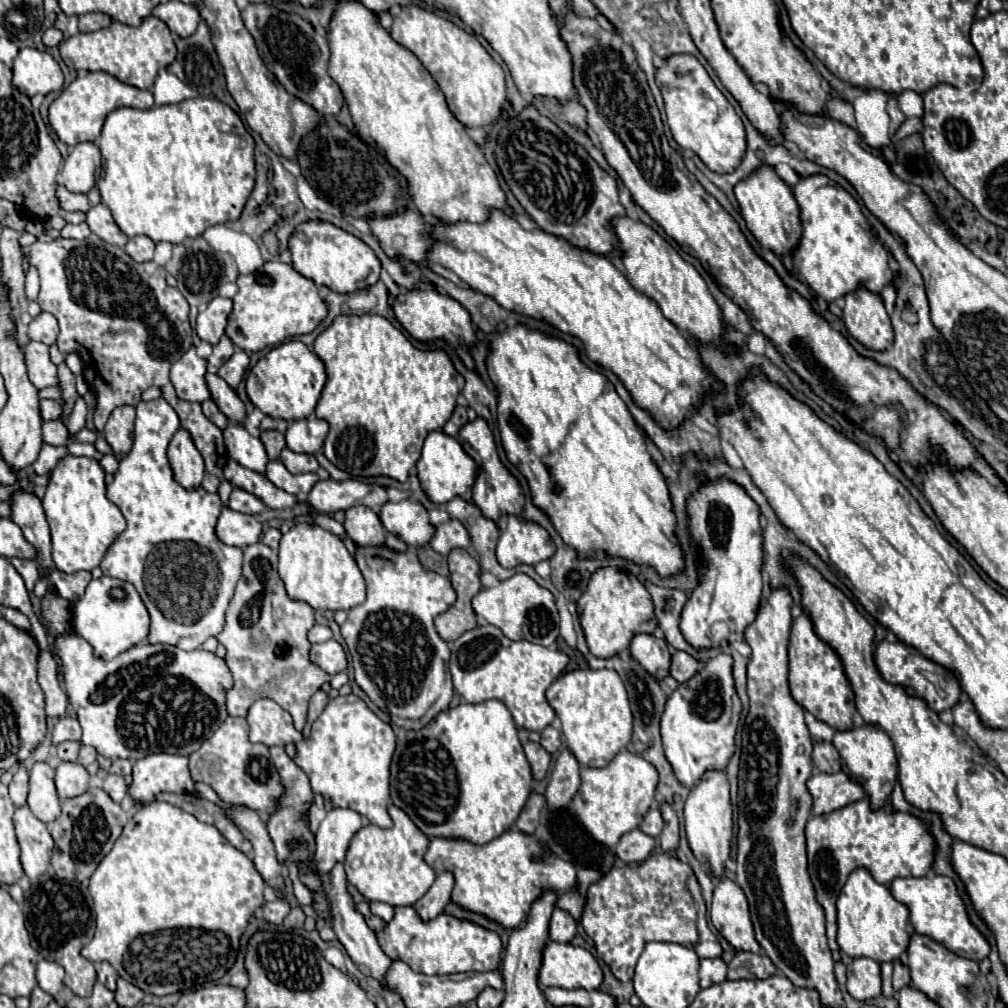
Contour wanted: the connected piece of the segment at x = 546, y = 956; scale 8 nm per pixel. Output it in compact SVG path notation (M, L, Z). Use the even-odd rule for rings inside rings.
M549 941L543 951L539 983L543 987L595 991L603 983L603 971L587 949Z

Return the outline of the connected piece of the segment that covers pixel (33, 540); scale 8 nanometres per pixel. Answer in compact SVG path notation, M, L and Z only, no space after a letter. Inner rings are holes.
M15 489L9 495L9 499L11 499L9 519L21 527L23 537L39 551L39 563L43 573L49 571L51 537L49 537L49 527L39 497L35 497L35 493L29 493L25 489Z

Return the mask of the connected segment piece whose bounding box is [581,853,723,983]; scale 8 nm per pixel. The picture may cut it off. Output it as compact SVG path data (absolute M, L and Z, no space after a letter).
M655 853L639 865L613 867L597 883L589 885L581 925L583 925L585 933L595 941L597 957L603 959L611 967L613 975L623 983L633 979L635 963L637 963L637 959L643 951L643 945L647 941L679 943L679 945L685 945L685 947L693 949L701 959L721 957L721 953L723 953L723 949L719 945L719 939L707 927L705 901L703 901L701 887L697 883L697 877L695 877L693 869L687 863L679 861L677 857L673 857L669 853Z

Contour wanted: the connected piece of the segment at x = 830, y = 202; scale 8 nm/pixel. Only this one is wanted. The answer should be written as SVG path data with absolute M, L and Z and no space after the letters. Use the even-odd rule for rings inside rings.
M809 175L801 177L799 183L793 187L793 195L797 199L799 211L801 211L801 225L803 233L799 239L799 245L793 249L793 265L803 283L807 283L817 295L825 297L827 303L855 291L857 287L865 287L873 293L881 293L881 289L893 281L891 269L887 267L889 251L881 245L881 241L873 235L865 215L861 213L859 203L837 183L833 183L825 175Z

